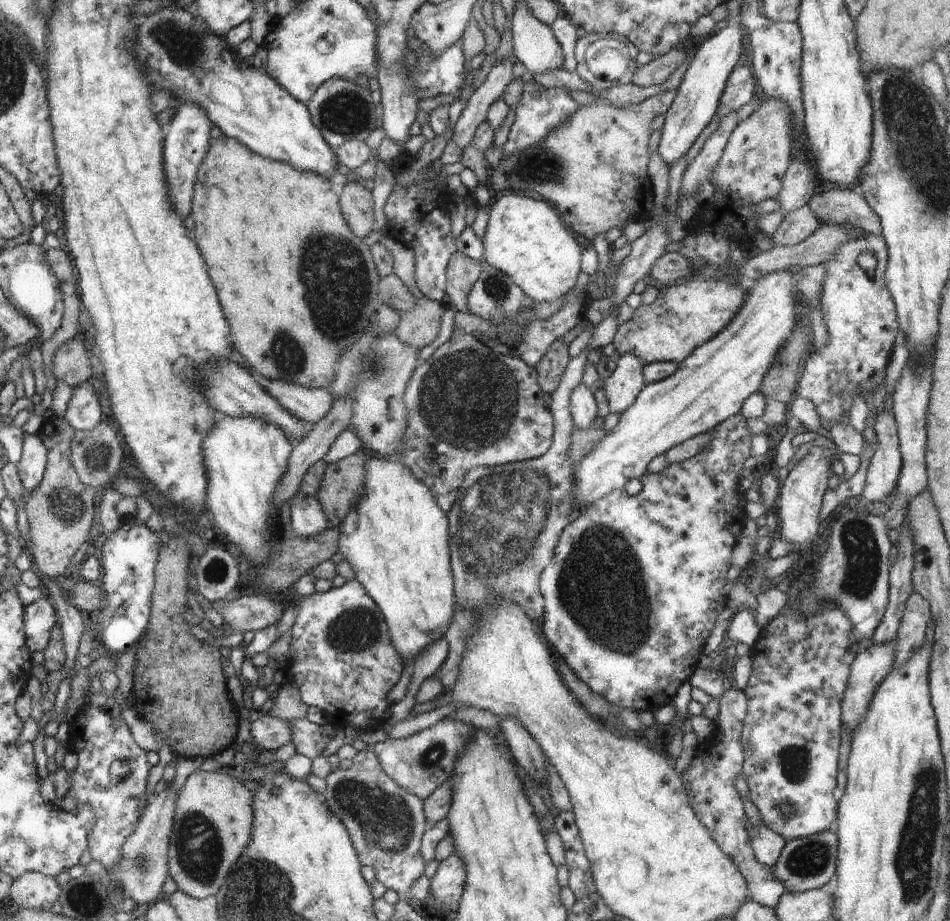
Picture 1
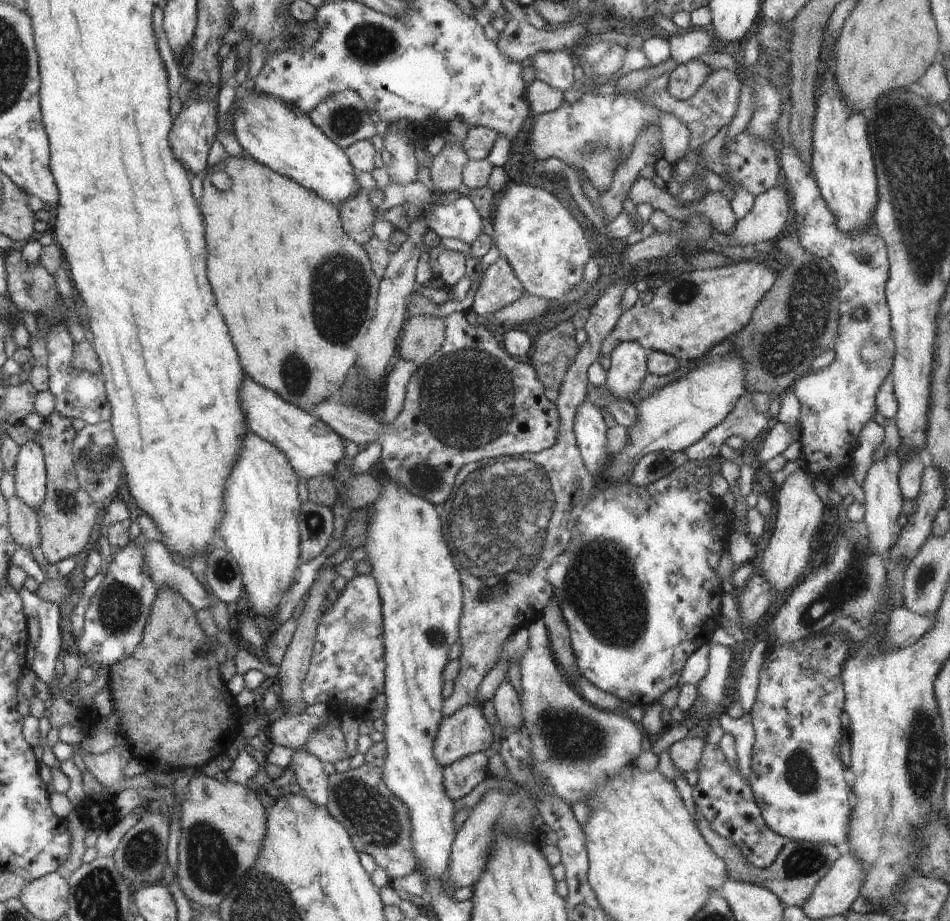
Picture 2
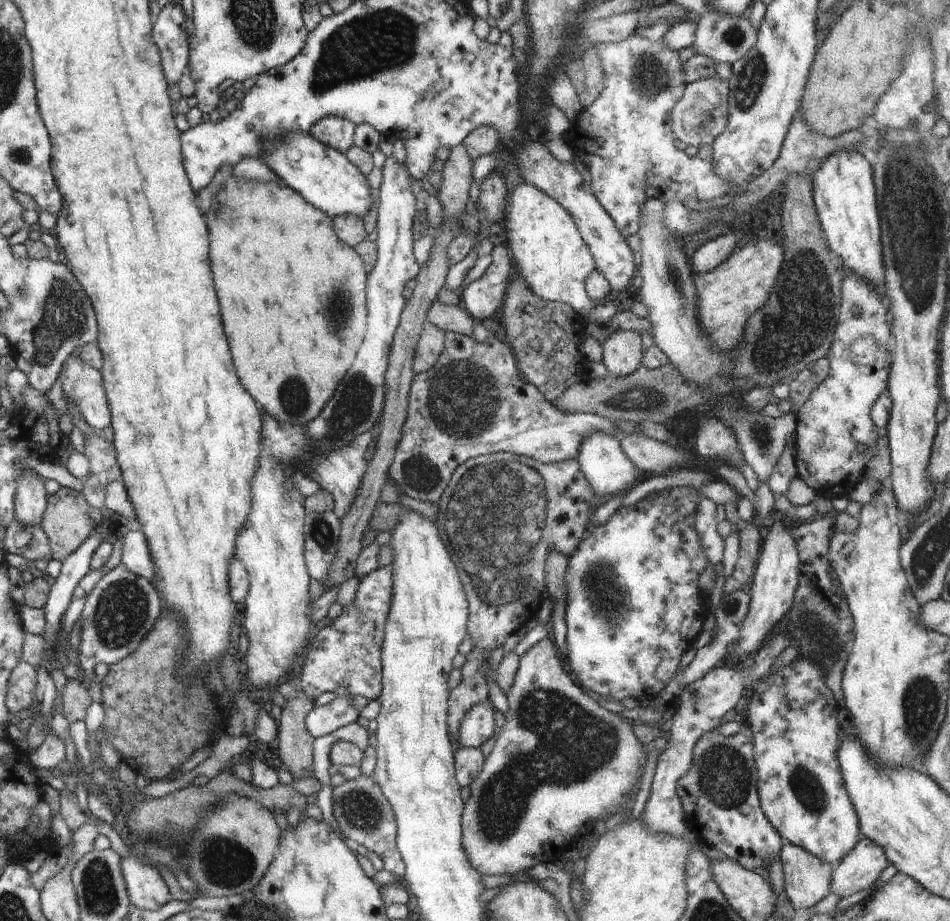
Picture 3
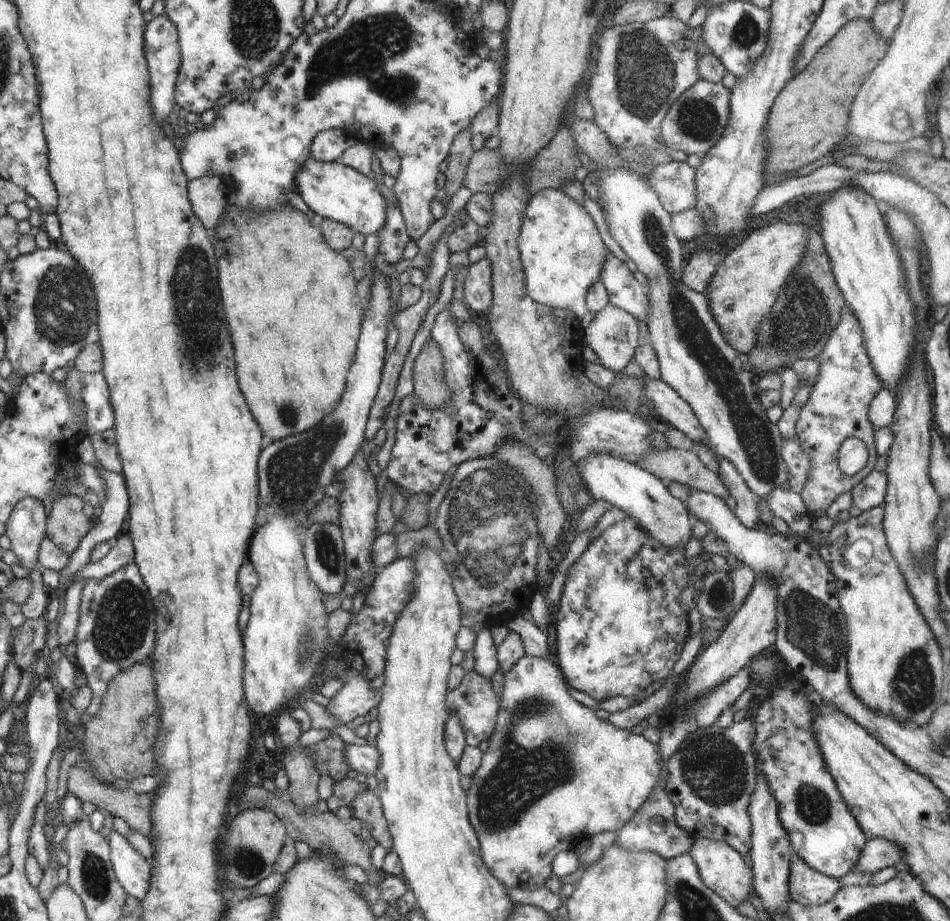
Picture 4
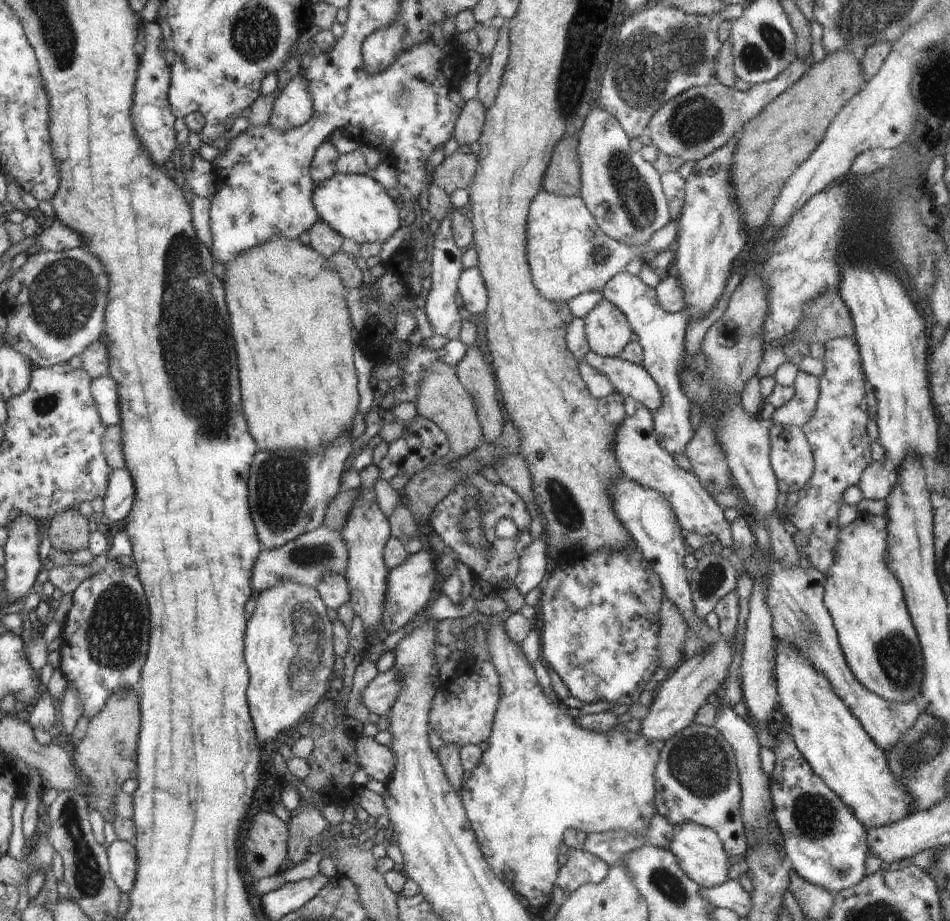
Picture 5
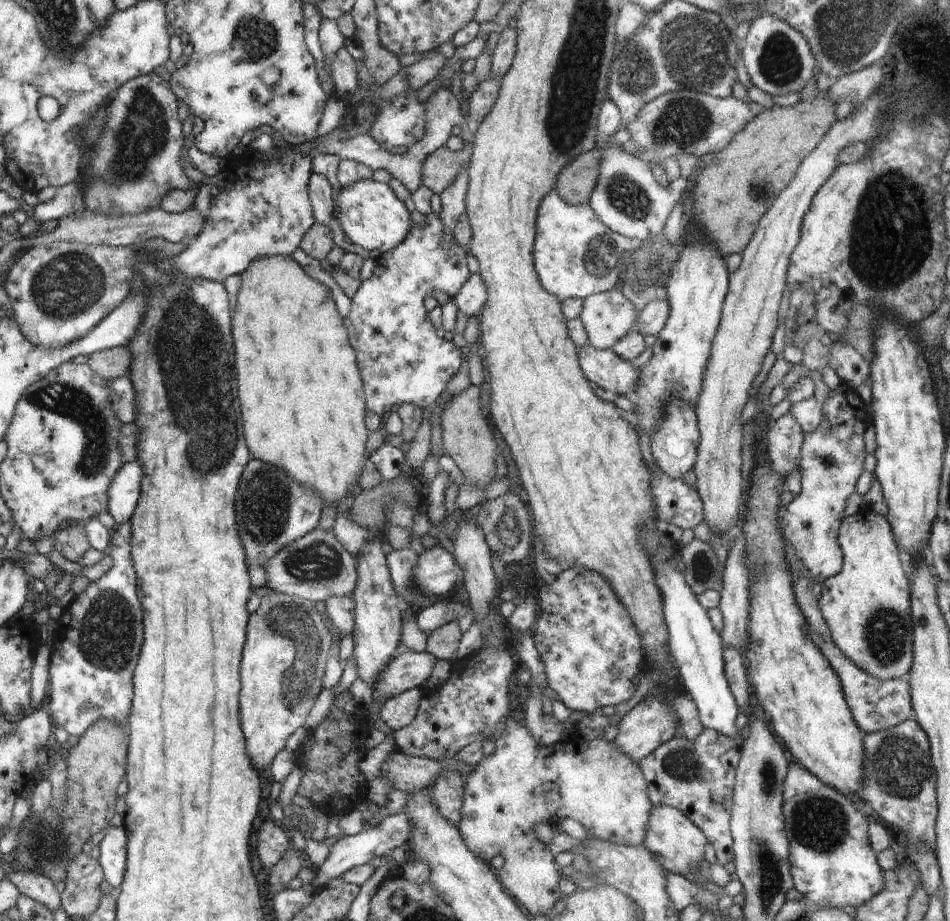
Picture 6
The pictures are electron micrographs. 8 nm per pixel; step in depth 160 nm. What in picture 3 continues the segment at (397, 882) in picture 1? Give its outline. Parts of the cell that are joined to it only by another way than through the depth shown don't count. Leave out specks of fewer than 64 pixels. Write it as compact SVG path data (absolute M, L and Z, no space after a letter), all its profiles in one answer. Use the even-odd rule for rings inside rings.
M362 773L355 779L345 780L339 786L333 786L332 794L333 815L344 836L350 838L350 840L354 840L354 842L357 841L362 846L366 846L368 850L376 852L382 858L385 870L402 878L405 873L405 864L397 847L397 822L391 804L384 796L379 784L376 784L373 777Z

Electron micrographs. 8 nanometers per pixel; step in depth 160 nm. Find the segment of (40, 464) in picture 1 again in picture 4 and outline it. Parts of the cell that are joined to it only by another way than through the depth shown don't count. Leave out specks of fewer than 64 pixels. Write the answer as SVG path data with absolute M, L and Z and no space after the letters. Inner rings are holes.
M24 497L14 505L6 528L11 550L18 556L20 565L30 572L39 565L39 546L47 529L43 502L36 497Z

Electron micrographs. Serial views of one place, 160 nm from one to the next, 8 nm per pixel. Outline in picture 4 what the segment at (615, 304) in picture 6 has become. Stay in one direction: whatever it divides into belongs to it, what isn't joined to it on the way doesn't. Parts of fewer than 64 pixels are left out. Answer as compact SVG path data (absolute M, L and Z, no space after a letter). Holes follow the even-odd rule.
M609 304L584 327L583 342L594 350L600 364L621 373L640 346L636 321L631 314Z

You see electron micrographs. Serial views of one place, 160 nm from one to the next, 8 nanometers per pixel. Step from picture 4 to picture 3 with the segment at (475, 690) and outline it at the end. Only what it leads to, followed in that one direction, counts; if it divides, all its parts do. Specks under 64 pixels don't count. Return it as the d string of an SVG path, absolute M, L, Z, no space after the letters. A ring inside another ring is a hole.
M488 700L473 706L461 720L457 732L457 744L462 747L480 748L486 740L494 736L495 708Z

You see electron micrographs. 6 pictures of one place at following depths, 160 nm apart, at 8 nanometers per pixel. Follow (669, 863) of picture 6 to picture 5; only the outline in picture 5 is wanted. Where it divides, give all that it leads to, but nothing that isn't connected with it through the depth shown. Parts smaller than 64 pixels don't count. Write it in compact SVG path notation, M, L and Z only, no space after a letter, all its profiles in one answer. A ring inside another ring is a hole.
M694 822L674 825L674 838L672 838L668 850L676 856L682 872L700 887L713 888L724 884L730 879L728 869L733 862L729 861L728 854L722 848L720 838L710 828L699 826Z

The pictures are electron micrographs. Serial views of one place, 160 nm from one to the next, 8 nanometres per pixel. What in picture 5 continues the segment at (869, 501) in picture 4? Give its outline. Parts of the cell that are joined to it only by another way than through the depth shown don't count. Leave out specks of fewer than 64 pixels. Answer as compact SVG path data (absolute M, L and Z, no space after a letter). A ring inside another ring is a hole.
M872 460L862 472L859 486L866 499L886 500L892 491L894 481L894 472L884 464Z

